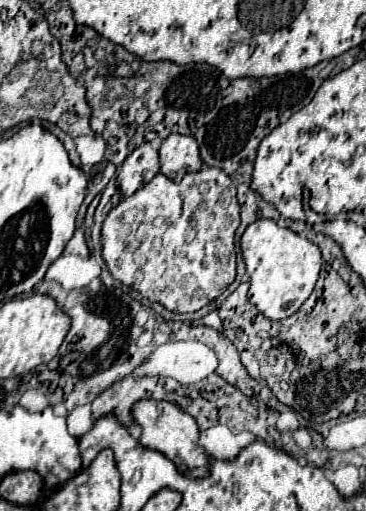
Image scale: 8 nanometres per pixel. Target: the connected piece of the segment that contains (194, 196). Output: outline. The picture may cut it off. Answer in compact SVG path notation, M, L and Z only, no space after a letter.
M202 167L184 177L180 185L158 173L146 187L118 203L102 225L102 257L110 273L142 297L174 313L194 313L222 295L236 277L234 233L240 225L236 185L218 167Z

